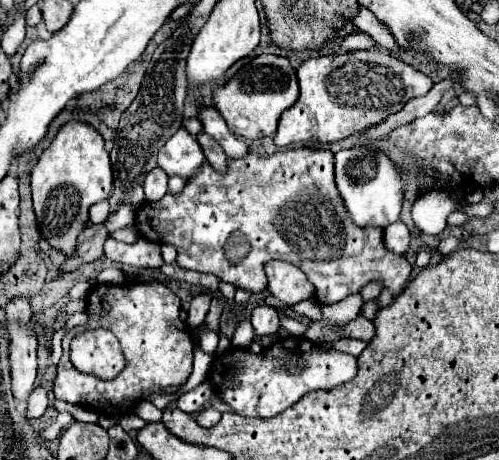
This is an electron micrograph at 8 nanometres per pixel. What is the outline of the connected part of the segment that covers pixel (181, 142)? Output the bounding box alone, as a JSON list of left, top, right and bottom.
[157,128,205,180]

